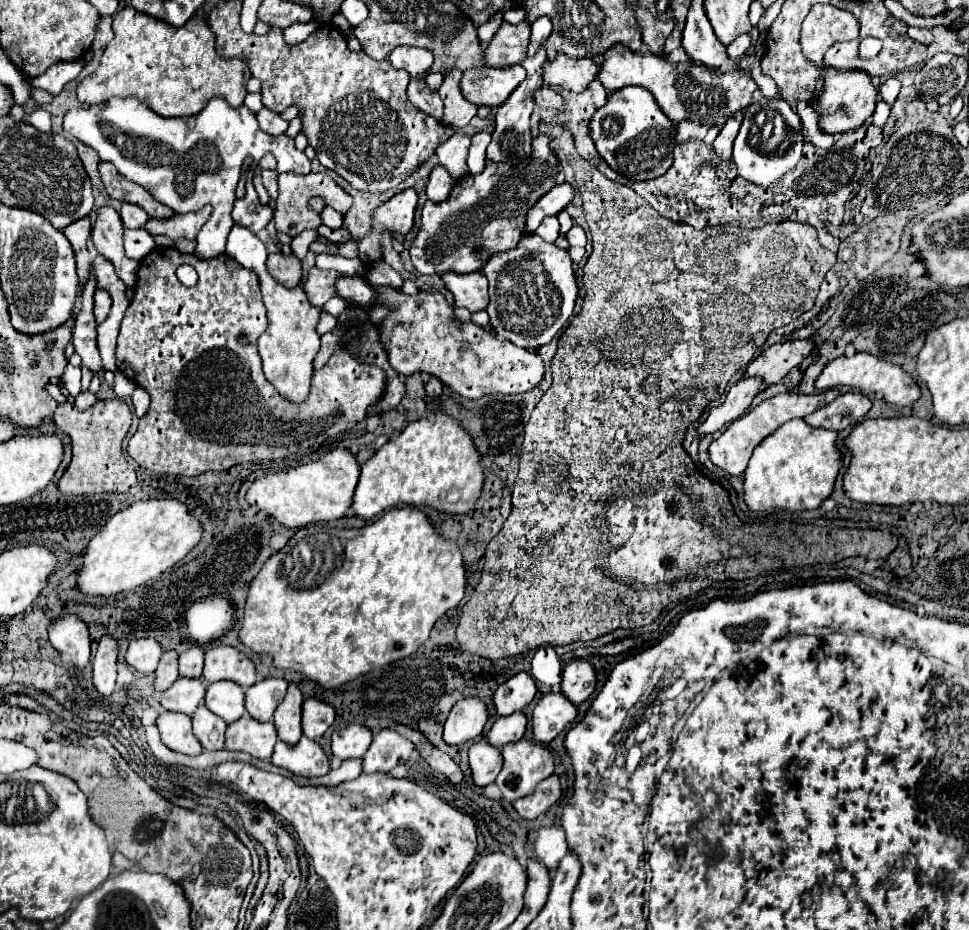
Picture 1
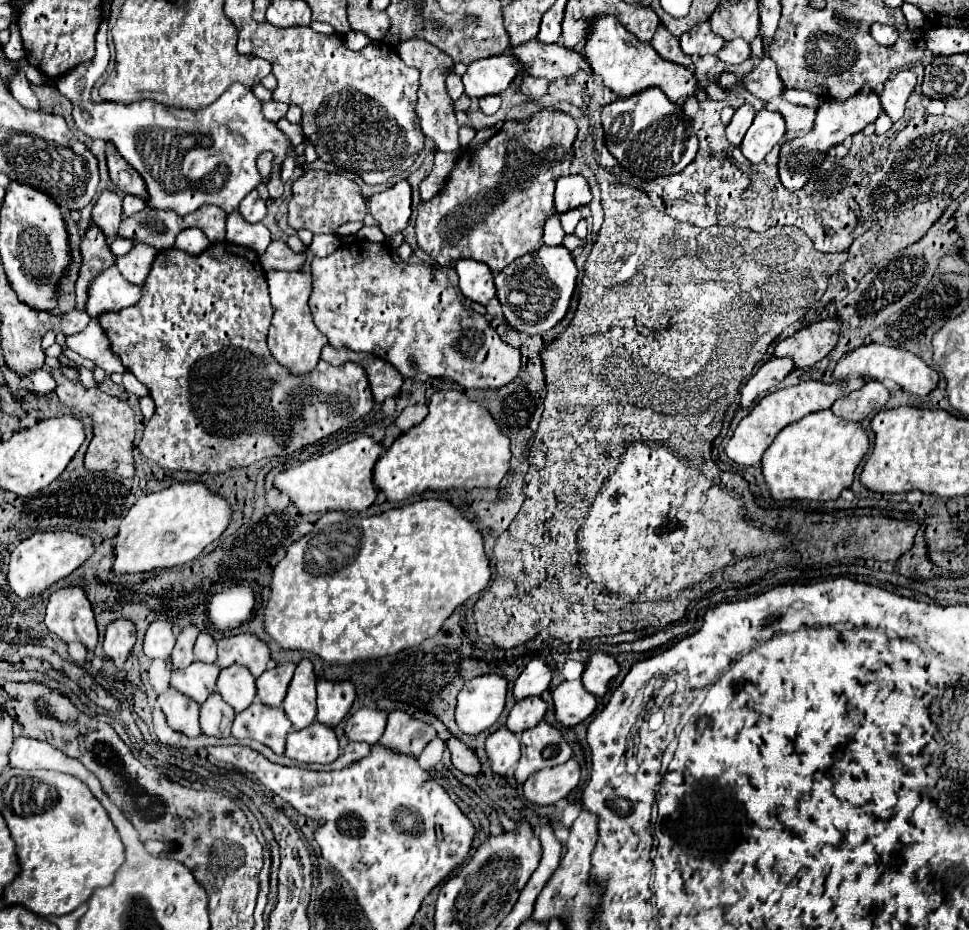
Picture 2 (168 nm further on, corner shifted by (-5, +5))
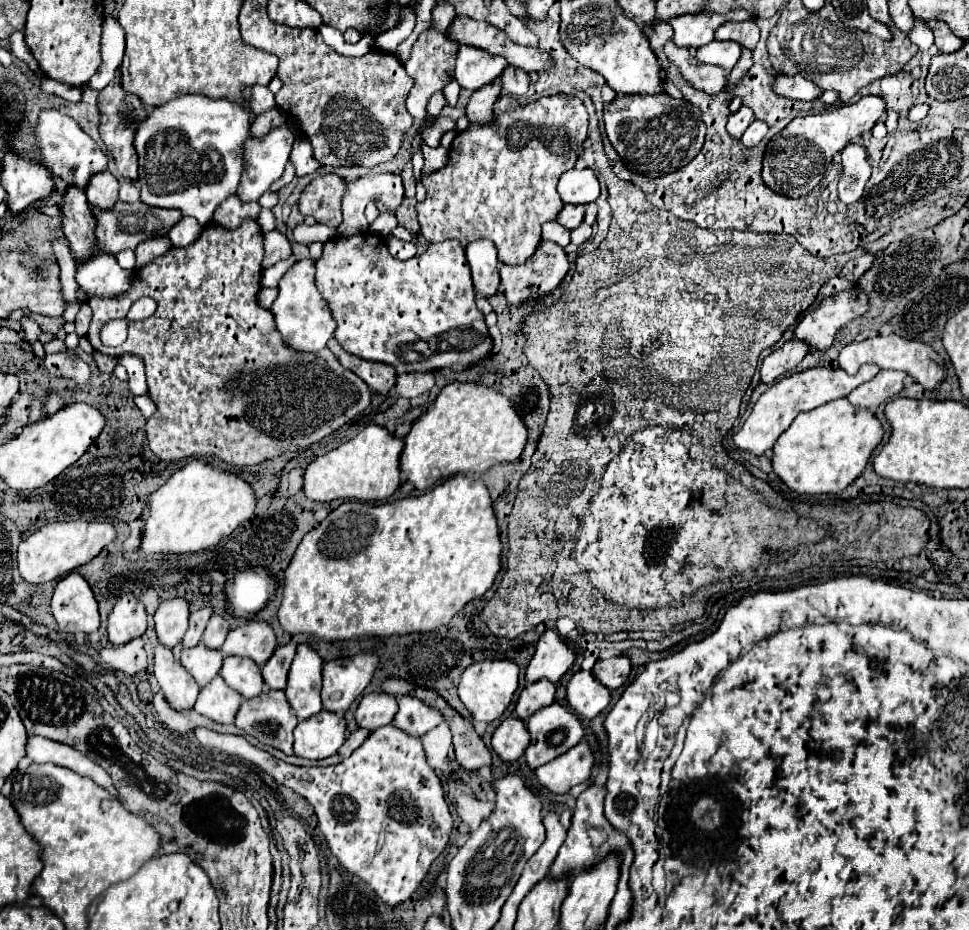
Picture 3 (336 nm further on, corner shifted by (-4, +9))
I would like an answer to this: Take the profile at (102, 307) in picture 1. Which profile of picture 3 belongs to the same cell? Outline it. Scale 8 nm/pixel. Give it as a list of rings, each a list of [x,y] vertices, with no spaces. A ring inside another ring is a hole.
[[[96,254],[84,262],[78,262],[76,268],[76,282],[88,292],[88,298],[122,296],[122,292],[130,286],[130,276],[132,270],[120,268],[116,258],[106,254]]]

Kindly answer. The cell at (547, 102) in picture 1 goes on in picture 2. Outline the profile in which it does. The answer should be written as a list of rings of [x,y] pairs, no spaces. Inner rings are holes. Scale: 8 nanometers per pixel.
[[[525,76],[523,82],[521,82],[521,92],[529,100],[543,98],[547,94],[547,88],[549,88],[549,82],[547,80],[539,80],[539,78],[533,78],[533,76]]]

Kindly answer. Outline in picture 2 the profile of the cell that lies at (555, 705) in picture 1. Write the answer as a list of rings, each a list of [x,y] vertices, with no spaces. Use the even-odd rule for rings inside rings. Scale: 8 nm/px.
[[[581,680],[561,682],[553,690],[553,706],[555,706],[555,720],[561,726],[569,728],[593,714],[593,710],[597,708],[597,698],[583,688]]]

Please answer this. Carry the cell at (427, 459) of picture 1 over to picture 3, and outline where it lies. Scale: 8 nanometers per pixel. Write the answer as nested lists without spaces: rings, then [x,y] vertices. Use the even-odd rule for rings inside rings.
[[[452,382],[440,390],[432,408],[426,410],[414,422],[410,434],[404,438],[406,446],[404,446],[402,460],[400,460],[402,476],[408,482],[412,482],[416,490],[426,490],[426,488],[432,488],[436,482],[446,480],[454,474],[468,474],[468,472],[482,474],[490,470],[494,464],[518,460],[524,450],[526,438],[528,438],[528,428],[524,420],[518,416],[514,404],[504,394],[500,394],[496,388],[486,386],[486,384]]]

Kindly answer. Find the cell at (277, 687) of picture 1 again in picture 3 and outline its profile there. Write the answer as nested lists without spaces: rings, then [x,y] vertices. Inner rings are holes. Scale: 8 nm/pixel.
[[[294,642],[278,646],[274,650],[272,658],[262,666],[262,676],[264,676],[264,682],[266,682],[268,688],[282,690],[286,686],[288,670],[290,670],[290,664],[294,660],[294,654],[296,654],[296,644]]]

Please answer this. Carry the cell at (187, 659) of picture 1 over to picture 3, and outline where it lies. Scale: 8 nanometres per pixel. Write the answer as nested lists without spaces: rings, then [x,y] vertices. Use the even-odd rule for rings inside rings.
[[[214,614],[210,618],[210,624],[208,624],[206,632],[204,632],[202,644],[206,644],[208,648],[220,648],[224,644],[224,640],[226,640],[228,632],[230,632],[228,620],[222,618],[222,616],[218,616],[218,614]]]

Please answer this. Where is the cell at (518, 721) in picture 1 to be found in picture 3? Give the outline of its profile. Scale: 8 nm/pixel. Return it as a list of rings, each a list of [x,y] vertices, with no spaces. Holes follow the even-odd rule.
[[[538,680],[534,684],[528,684],[522,692],[520,698],[516,702],[516,714],[522,720],[528,720],[534,712],[538,712],[540,708],[546,708],[554,702],[554,692],[556,686],[550,680]]]

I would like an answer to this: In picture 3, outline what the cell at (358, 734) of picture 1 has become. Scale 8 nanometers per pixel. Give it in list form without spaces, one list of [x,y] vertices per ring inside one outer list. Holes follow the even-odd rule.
[[[370,692],[364,694],[358,710],[356,710],[356,722],[360,728],[382,728],[392,724],[394,716],[398,712],[398,702],[388,692]]]

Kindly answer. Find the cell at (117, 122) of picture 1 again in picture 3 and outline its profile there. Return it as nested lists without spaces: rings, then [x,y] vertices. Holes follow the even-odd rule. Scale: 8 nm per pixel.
[[[248,88],[242,104],[180,96],[162,108],[154,108],[138,128],[134,142],[140,156],[140,200],[148,206],[180,210],[184,216],[188,216],[188,204],[194,204],[194,218],[202,226],[208,224],[216,206],[236,194],[240,182],[242,142],[250,136],[250,96]]]

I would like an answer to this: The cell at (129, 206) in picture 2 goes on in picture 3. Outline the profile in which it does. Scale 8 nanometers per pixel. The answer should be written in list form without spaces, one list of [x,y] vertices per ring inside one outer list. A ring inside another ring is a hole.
[[[126,182],[120,186],[120,200],[122,202],[138,202],[140,200],[140,190],[134,182]]]

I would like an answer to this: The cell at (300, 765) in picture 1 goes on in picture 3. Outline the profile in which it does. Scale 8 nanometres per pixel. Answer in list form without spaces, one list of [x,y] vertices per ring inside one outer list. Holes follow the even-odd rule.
[[[320,710],[312,718],[302,720],[296,726],[296,730],[294,730],[294,754],[302,756],[302,758],[310,758],[310,760],[322,760],[322,758],[336,754],[338,748],[344,744],[344,740],[346,740],[346,720],[344,720],[344,716],[328,712],[328,710]]]

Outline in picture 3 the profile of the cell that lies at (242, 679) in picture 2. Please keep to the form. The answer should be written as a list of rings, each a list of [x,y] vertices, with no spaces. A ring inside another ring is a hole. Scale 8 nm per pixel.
[[[226,656],[220,676],[226,680],[226,684],[234,690],[238,690],[244,698],[254,698],[264,690],[264,678],[250,658],[242,656]]]

